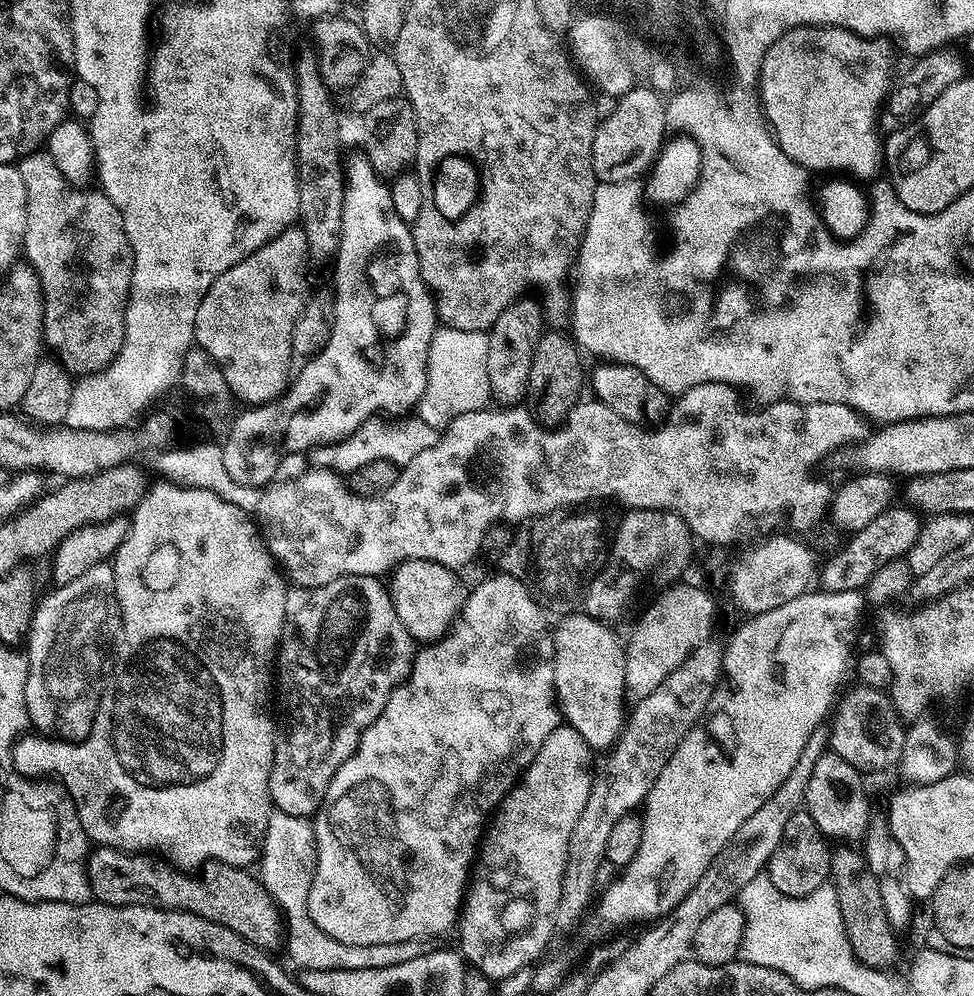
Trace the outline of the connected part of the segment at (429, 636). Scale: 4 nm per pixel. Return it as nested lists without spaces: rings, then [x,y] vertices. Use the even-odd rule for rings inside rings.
[[[407,560],[391,573],[390,591],[394,610],[413,640],[441,640],[452,627],[462,610],[466,595],[466,587],[456,576],[459,575],[453,569],[429,560]]]

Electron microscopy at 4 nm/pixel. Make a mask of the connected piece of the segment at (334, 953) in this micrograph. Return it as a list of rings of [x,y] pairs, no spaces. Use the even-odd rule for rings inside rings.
[[[275,810],[270,814],[260,849],[259,868],[258,879],[266,886],[270,898],[274,898],[274,902],[280,907],[281,916],[284,917],[286,948],[288,944],[288,956],[292,959],[293,969],[296,967],[296,970],[382,970],[382,966],[398,966],[398,962],[410,962],[410,958],[418,958],[418,954],[429,951],[430,944],[427,939],[394,942],[382,946],[346,946],[330,938],[330,934],[318,930],[318,926],[314,926],[314,922],[308,916],[308,895],[316,873],[316,830],[313,821],[307,816],[295,816]]]

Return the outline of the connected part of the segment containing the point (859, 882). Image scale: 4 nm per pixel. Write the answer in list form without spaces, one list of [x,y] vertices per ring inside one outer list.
[[[836,846],[830,852],[830,883],[838,894],[838,910],[842,910],[842,918],[846,926],[846,934],[850,938],[851,948],[855,956],[863,964],[872,967],[889,967],[896,952],[896,935],[888,921],[884,910],[882,887],[876,882],[877,873],[866,871],[866,857],[863,851],[856,852],[852,846]]]

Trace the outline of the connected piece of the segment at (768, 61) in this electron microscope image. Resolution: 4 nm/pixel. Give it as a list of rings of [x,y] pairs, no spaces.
[[[801,26],[791,28],[770,46],[760,64],[760,100],[764,103],[767,123],[776,143],[795,164],[807,168],[812,174],[847,174],[857,176],[852,177],[857,181],[871,181],[877,175],[875,172],[880,164],[882,168],[885,163],[886,148],[882,136],[880,140],[880,128],[876,123],[880,116],[882,120],[882,109],[894,87],[892,67],[896,64],[896,56],[888,44],[891,43],[887,39],[859,36],[845,28]]]

